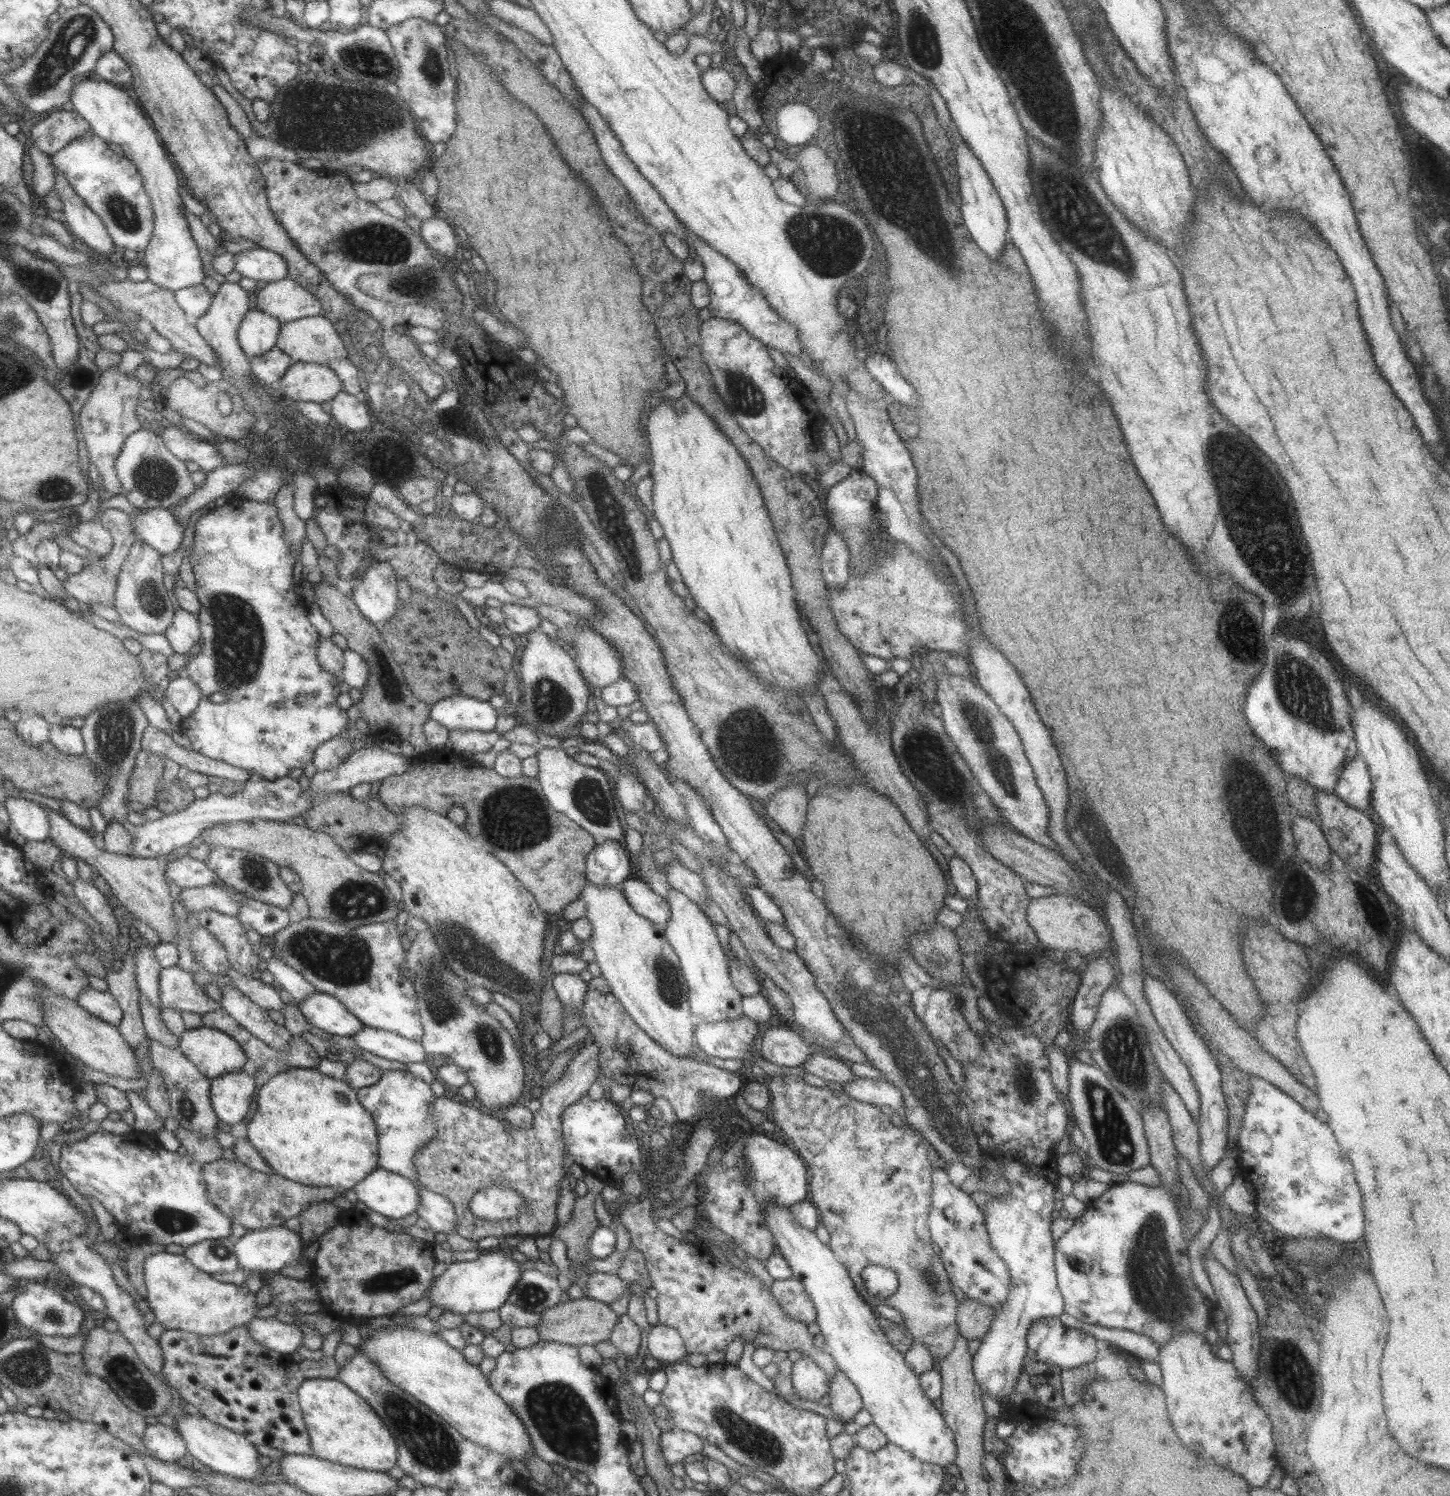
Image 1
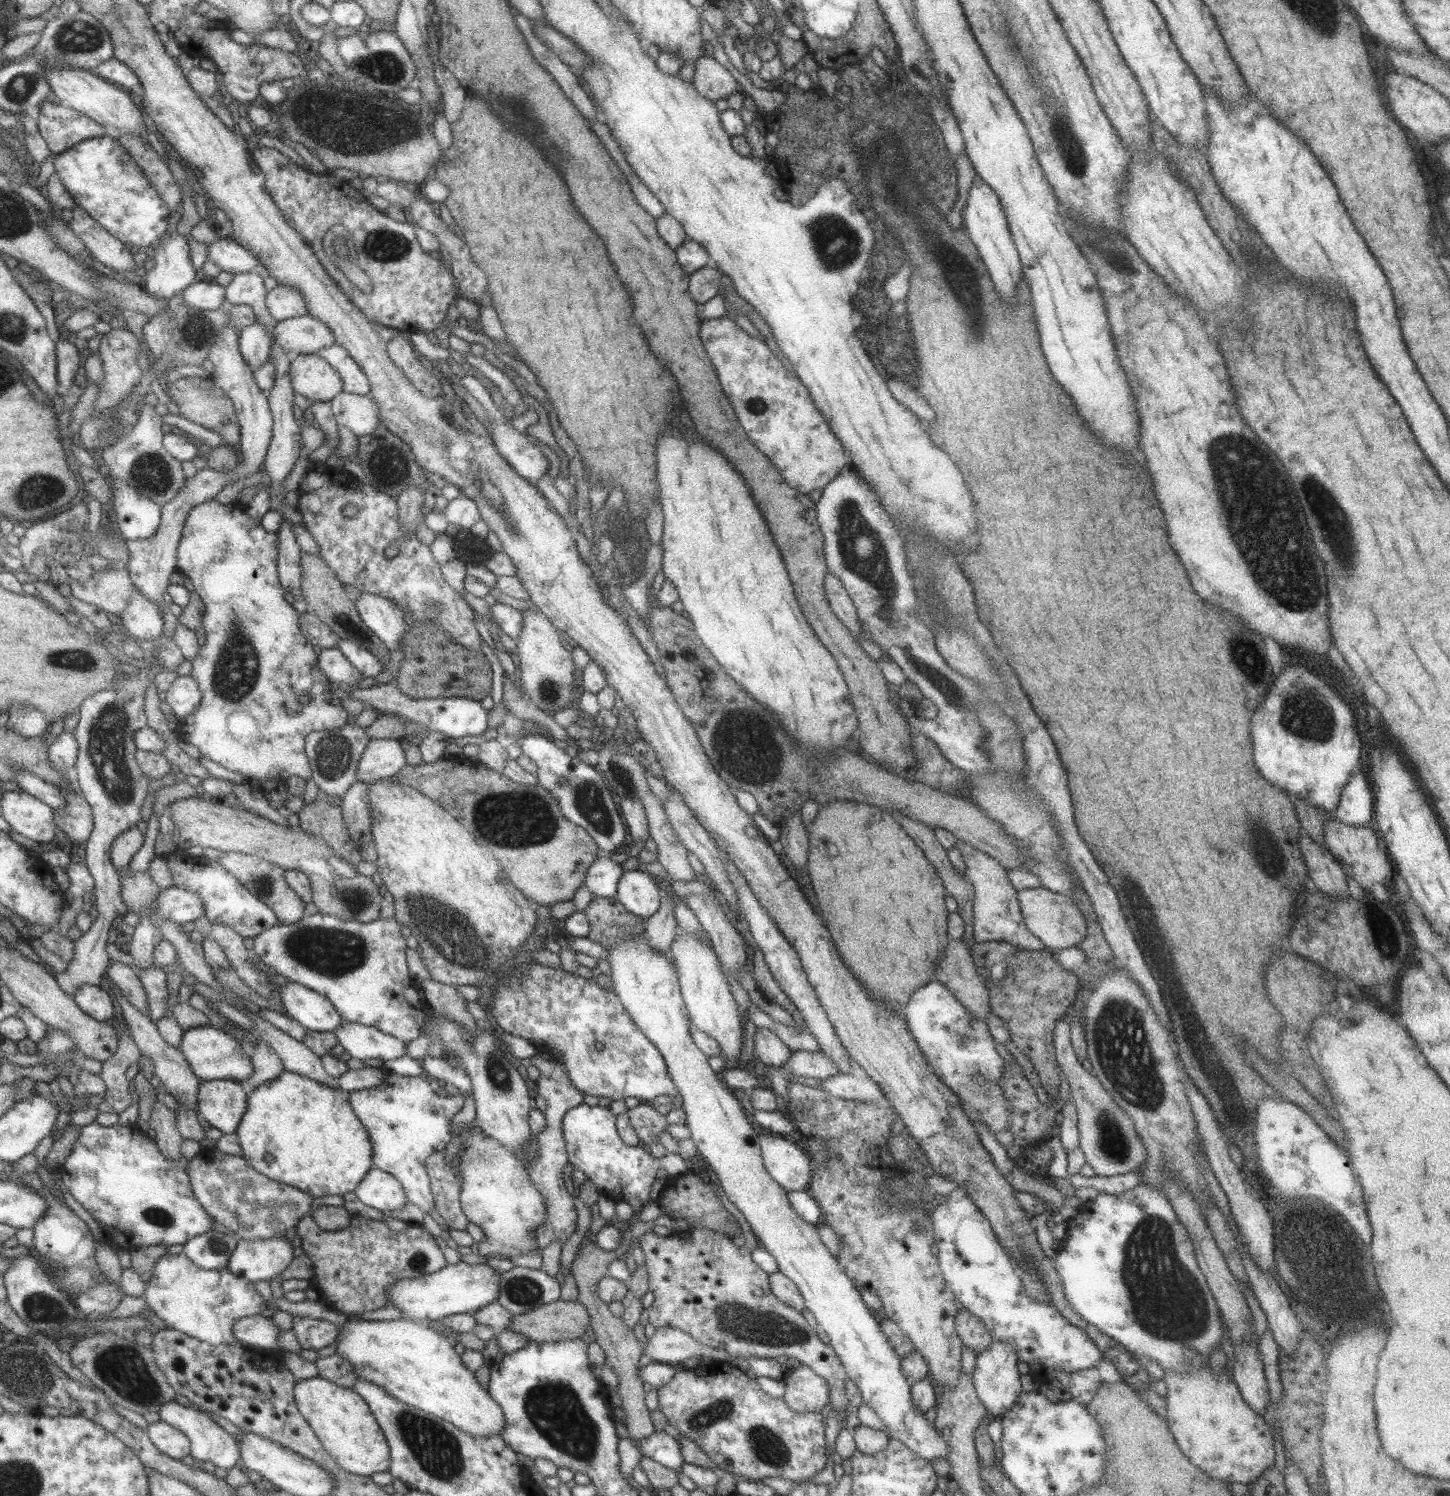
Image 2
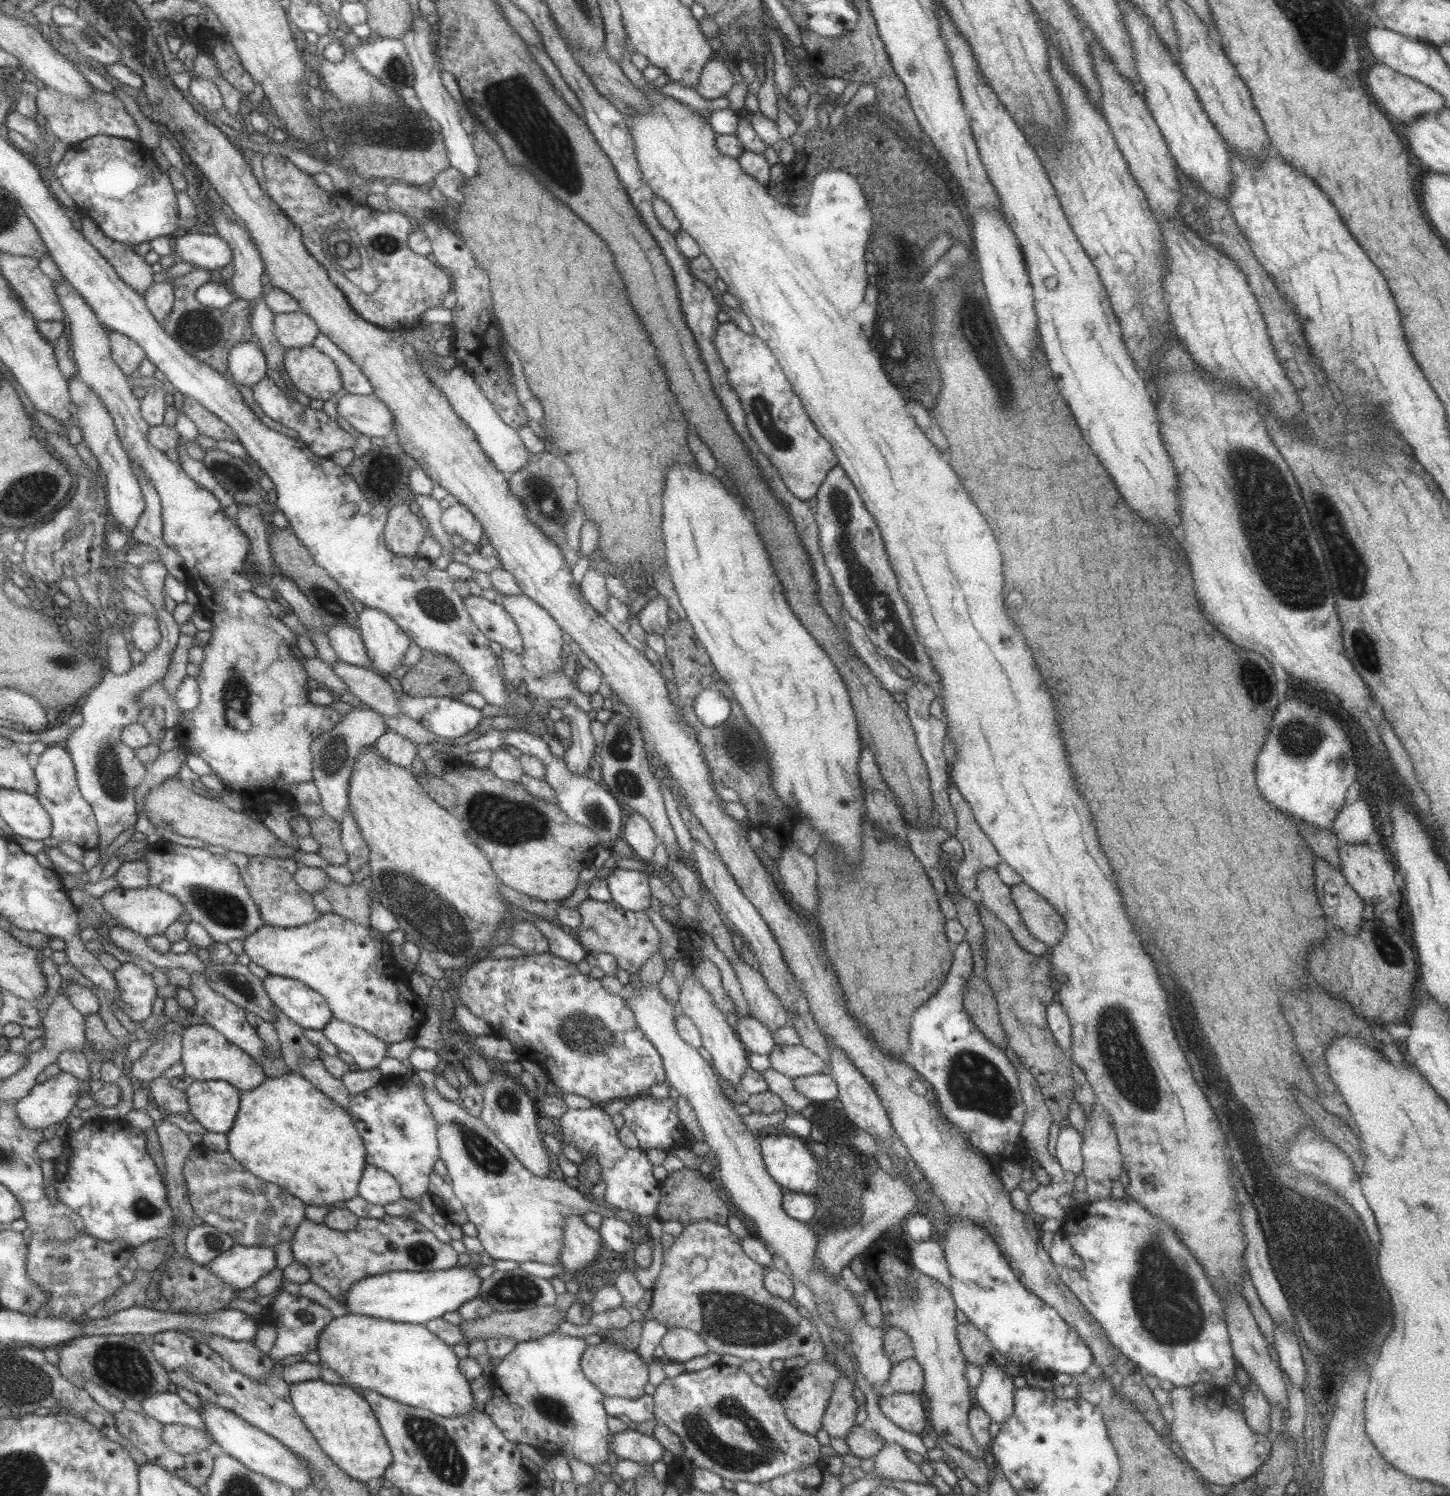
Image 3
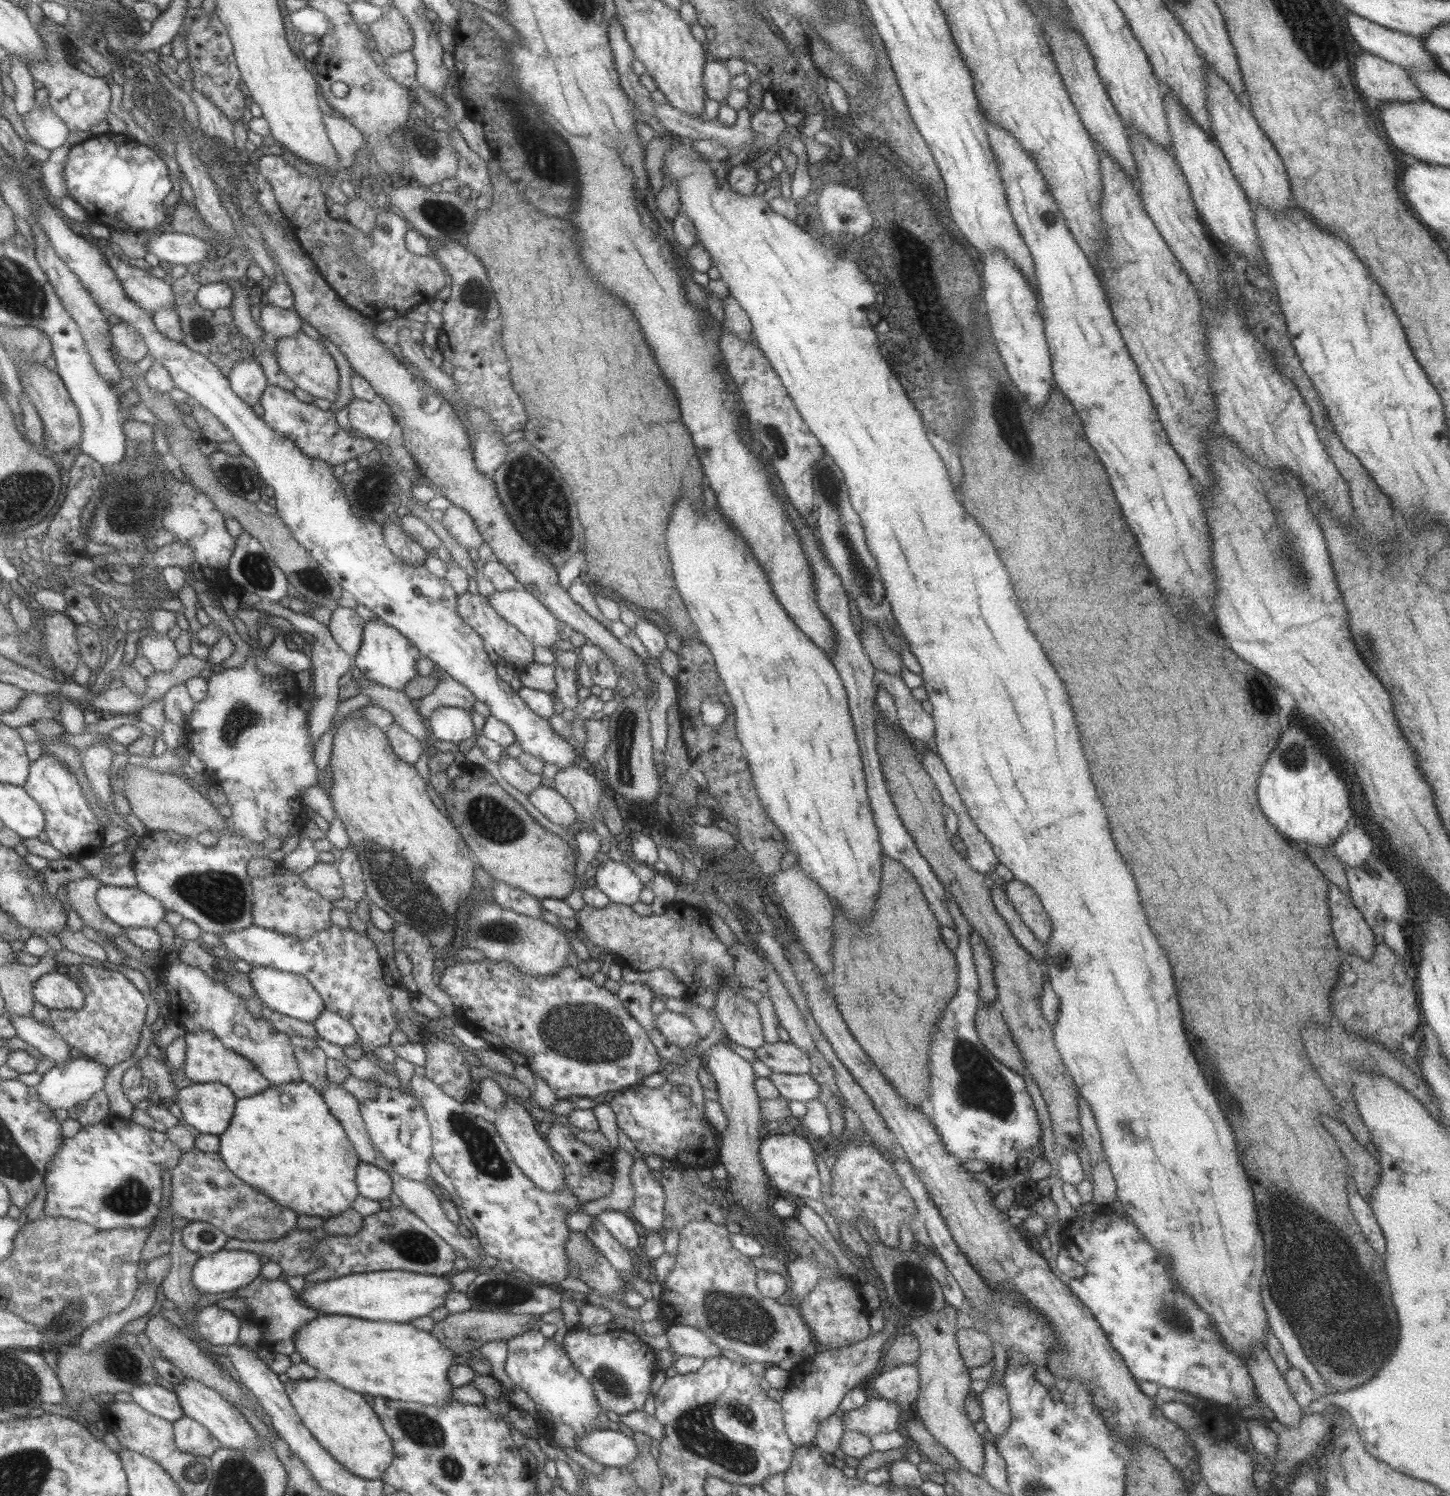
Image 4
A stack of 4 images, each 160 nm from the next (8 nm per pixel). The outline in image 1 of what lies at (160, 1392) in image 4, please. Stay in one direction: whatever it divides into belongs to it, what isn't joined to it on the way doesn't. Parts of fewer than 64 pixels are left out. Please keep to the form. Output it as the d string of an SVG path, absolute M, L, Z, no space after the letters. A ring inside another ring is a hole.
M179 1415L174 1418L174 1428L185 1442L187 1454L196 1458L203 1466L207 1466L213 1472L237 1477L241 1480L253 1478L261 1472L262 1466L257 1463L259 1454L255 1446L249 1443L244 1436L211 1422L203 1415Z

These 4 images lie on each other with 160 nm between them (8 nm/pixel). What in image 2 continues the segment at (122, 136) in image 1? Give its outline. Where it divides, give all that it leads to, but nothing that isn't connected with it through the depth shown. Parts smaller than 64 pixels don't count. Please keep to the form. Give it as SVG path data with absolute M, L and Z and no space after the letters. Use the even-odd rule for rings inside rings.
M51 67L48 70L47 80L50 80L54 99L63 106L74 108L90 116L104 128L105 135L117 139L123 134L133 133L147 142L141 113L137 105L129 99L129 91L103 80L103 77L93 75L92 71L77 67ZM163 236L164 240L150 256L154 266L146 272L143 288L151 296L161 300L170 299L195 282L195 268L189 257L185 236Z

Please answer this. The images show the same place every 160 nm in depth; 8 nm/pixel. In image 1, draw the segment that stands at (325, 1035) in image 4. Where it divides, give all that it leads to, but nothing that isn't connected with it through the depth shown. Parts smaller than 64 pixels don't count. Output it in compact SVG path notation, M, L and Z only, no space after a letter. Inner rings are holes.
M363 1025L348 1036L356 1048L371 1052L387 1060L401 1063L424 1062L425 1053L420 1042L409 1040L388 1030Z

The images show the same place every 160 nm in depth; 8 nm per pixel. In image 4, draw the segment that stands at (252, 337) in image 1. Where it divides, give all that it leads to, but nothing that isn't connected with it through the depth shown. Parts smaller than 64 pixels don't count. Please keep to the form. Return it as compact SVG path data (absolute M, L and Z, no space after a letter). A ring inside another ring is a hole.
M253 356L237 364L229 371L230 389L245 403L253 406L260 402L262 390L266 387L266 376L262 368L253 361Z

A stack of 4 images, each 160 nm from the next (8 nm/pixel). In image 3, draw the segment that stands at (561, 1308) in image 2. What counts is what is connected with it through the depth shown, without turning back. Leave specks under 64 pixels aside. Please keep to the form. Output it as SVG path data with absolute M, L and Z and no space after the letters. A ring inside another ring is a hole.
M555 1305L539 1306L531 1309L509 1312L492 1312L487 1316L476 1319L463 1319L459 1324L464 1342L471 1343L476 1340L484 1340L495 1336L507 1336L517 1343L526 1340L535 1340L540 1336L556 1332L557 1326L565 1321L565 1312L558 1310Z

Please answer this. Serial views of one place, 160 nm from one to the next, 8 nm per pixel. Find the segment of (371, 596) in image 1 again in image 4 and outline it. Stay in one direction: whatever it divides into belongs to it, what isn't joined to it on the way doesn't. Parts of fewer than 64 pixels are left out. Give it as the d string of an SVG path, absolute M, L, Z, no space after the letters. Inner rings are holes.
M368 620L364 623L361 644L355 653L352 663L367 681L403 691L407 683L415 679L417 674L417 659L421 657L420 652L395 628L385 624L381 620Z

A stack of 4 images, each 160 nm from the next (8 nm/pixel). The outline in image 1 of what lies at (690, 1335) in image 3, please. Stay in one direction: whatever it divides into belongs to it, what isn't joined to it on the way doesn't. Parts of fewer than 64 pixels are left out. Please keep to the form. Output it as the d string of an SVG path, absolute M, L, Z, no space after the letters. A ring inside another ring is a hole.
M667 1325L651 1327L647 1333L648 1356L662 1363L662 1365L683 1361L688 1354L680 1334Z

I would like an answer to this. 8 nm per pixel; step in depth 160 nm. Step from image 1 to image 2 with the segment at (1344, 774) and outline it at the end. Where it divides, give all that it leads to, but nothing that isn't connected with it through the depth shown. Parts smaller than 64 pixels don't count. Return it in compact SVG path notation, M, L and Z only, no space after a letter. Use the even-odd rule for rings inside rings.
M1363 767L1352 772L1348 783L1341 789L1340 797L1334 811L1337 821L1351 826L1369 826L1374 810L1372 792L1371 784L1363 776Z

